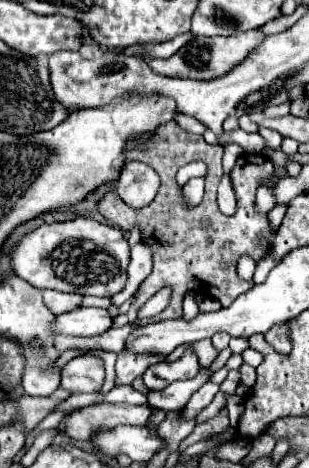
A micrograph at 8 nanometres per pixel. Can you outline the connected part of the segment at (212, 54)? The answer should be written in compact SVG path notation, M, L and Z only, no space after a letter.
M248 30L236 36L212 36L212 38L204 38L204 36L196 36L192 42L188 42L186 46L182 46L174 56L170 56L168 60L162 58L152 58L148 60L148 66L162 74L162 76L174 76L174 78L196 78L196 80L210 80L210 78L218 78L224 76L226 72L230 72L238 62L242 62L250 50L254 46L258 46L264 40L264 36L258 30Z

